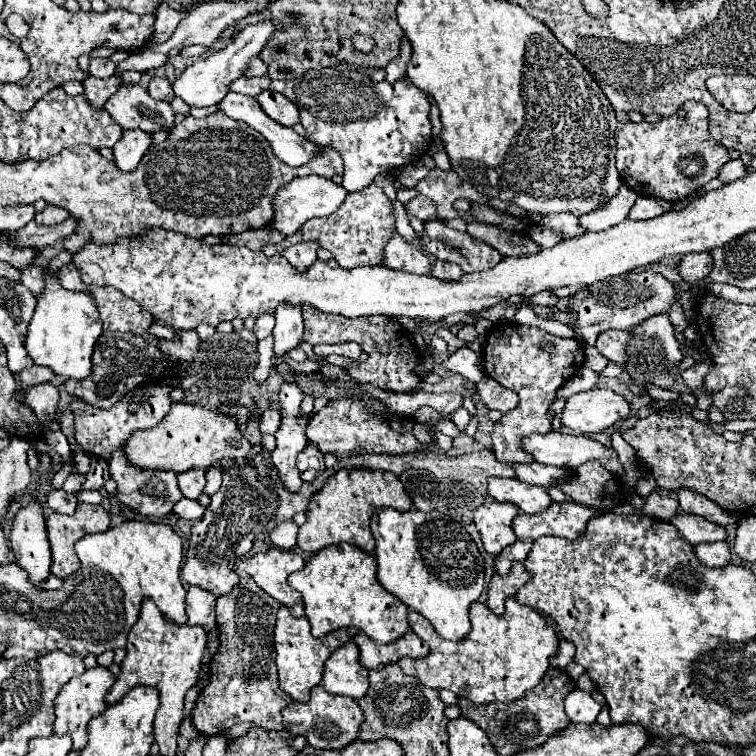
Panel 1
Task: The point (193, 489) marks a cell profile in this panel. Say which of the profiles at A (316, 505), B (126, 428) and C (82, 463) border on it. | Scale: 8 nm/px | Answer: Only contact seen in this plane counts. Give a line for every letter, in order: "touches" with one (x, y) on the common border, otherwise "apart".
A: apart
B: apart
C: apart

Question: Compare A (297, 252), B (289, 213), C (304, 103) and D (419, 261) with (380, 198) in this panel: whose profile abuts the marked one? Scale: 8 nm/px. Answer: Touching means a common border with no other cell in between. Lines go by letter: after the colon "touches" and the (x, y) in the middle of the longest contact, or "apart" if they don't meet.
A: touches (312, 241)
B: touches (326, 215)
C: touches (362, 190)
D: touches (385, 246)

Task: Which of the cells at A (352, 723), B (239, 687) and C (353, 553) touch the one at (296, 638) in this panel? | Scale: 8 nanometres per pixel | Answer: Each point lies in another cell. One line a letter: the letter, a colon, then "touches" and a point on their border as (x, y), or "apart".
A: touches (309, 695)
B: touches (275, 657)
C: touches (323, 634)

